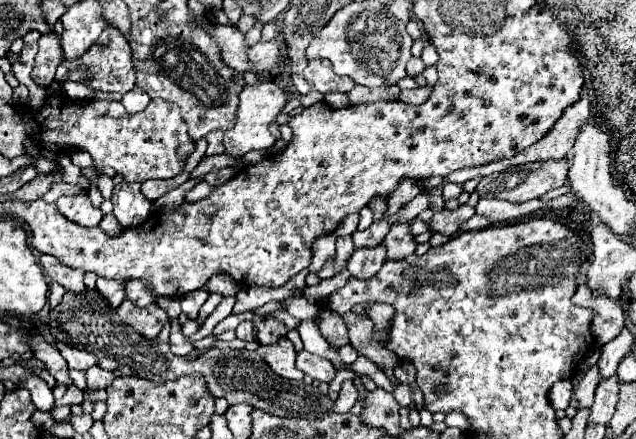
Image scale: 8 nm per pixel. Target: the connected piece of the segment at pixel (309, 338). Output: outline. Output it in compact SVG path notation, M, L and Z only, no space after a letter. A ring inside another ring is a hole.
M302 320L296 330L298 330L298 334L300 334L302 342L304 342L304 350L332 360L334 366L343 364L339 358L338 350L334 350L334 348L328 344L328 340L322 336L316 320Z

